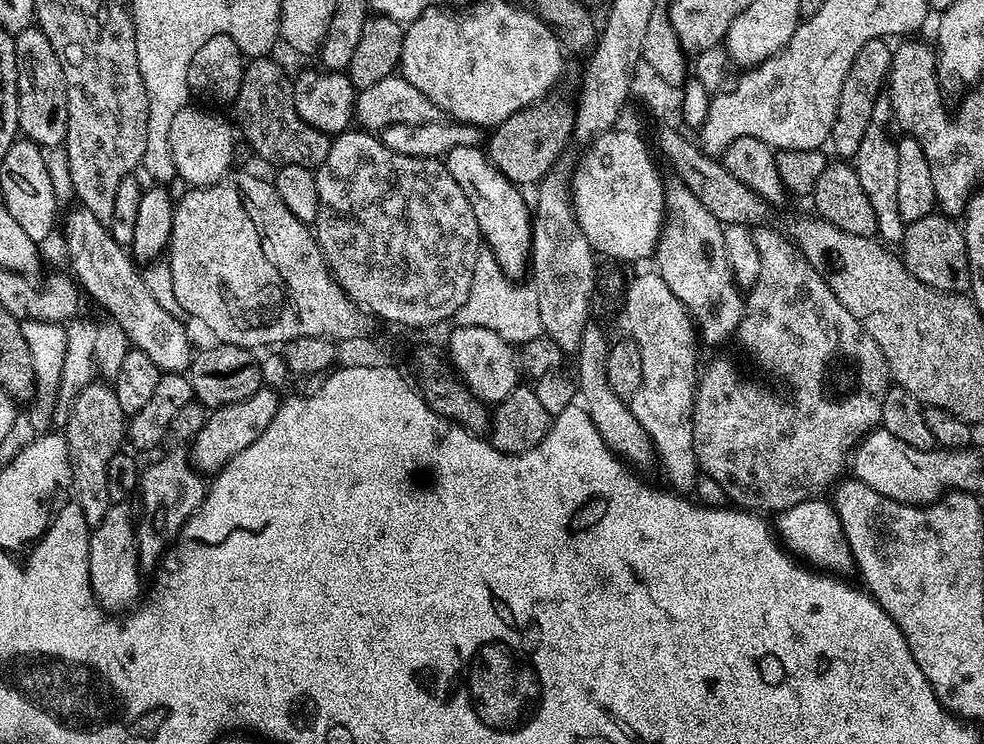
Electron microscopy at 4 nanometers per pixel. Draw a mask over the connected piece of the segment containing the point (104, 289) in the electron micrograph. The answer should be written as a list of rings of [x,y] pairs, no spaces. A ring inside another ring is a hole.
[[[79,206],[68,217],[63,217],[64,236],[62,246],[70,246],[66,259],[72,269],[71,275],[77,285],[82,289],[83,295],[97,300],[113,321],[125,332],[129,345],[134,342],[154,342],[154,326],[156,322],[170,322],[170,315],[150,294],[147,279],[136,273],[137,265],[134,263],[129,249],[123,244],[114,242],[107,227],[90,214],[90,210]]]

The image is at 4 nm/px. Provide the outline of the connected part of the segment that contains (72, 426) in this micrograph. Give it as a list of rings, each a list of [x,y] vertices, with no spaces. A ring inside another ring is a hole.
[[[104,382],[90,383],[75,395],[68,412],[68,425],[62,429],[72,471],[72,493],[76,496],[110,496],[110,490],[106,490],[106,466],[110,466],[110,458],[121,451],[126,440],[122,406],[118,406],[115,391],[100,383]]]

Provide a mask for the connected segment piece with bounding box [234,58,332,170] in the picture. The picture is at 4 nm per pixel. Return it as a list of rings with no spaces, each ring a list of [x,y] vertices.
[[[252,58],[245,63],[242,86],[234,105],[240,119],[238,132],[264,160],[273,160],[273,165],[297,164],[313,170],[326,162],[332,140],[329,133],[314,130],[298,114],[292,97],[292,80],[272,58]]]

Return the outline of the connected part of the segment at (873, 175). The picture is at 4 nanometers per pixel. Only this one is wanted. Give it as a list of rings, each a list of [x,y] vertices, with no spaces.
[[[881,94],[874,102],[870,123],[866,125],[866,135],[862,137],[862,143],[854,157],[858,180],[877,219],[876,231],[879,239],[888,246],[896,246],[903,241],[906,227],[904,219],[898,214],[898,150],[894,136],[888,133],[888,124],[890,128],[893,120],[892,105],[888,103],[887,95]]]

